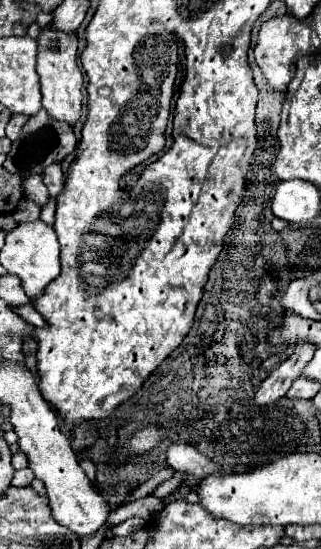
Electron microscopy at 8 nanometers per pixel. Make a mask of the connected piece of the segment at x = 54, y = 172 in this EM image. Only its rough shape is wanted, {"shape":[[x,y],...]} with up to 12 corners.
{"shape":[[48,165],[42,171],[44,185],[52,197],[64,189],[60,165]]}

